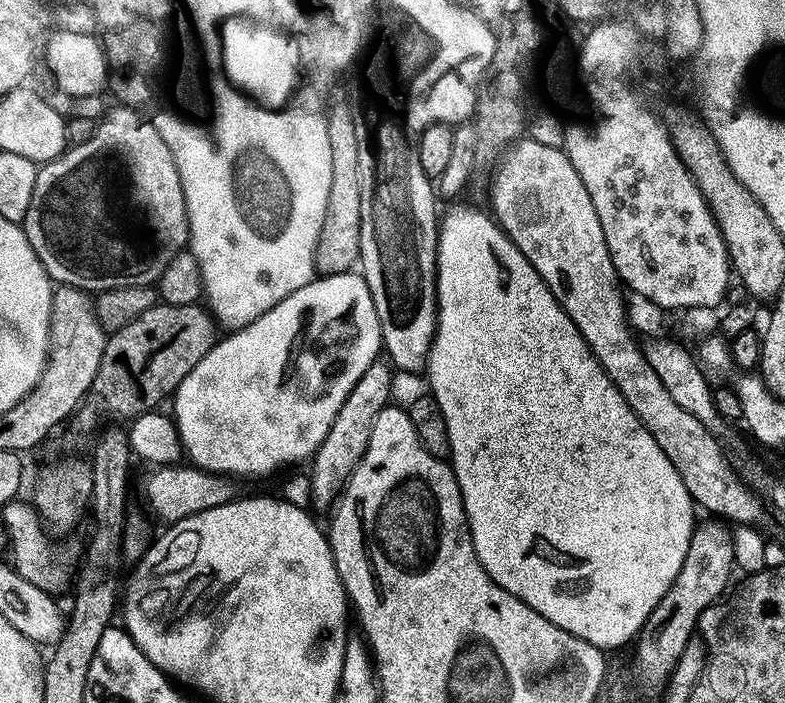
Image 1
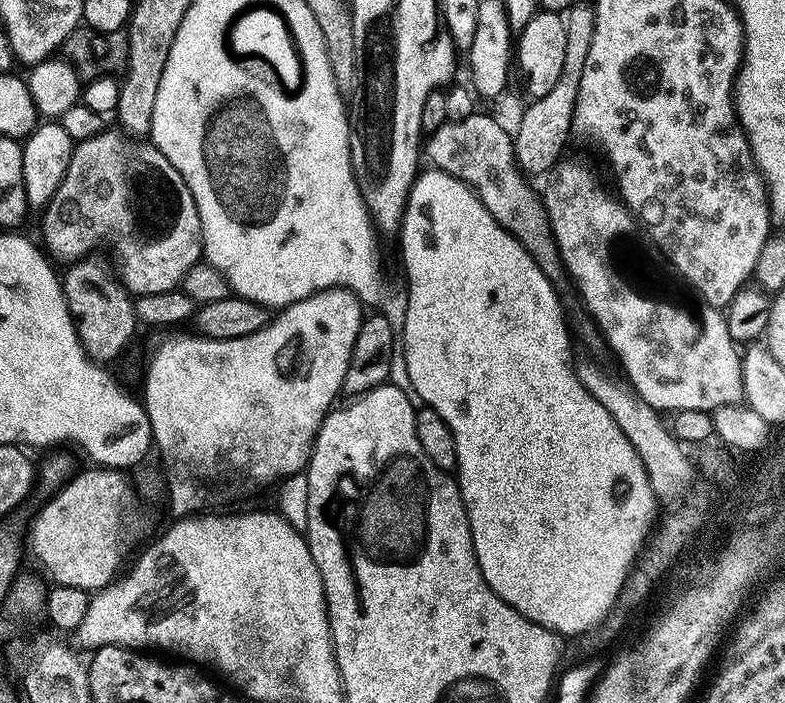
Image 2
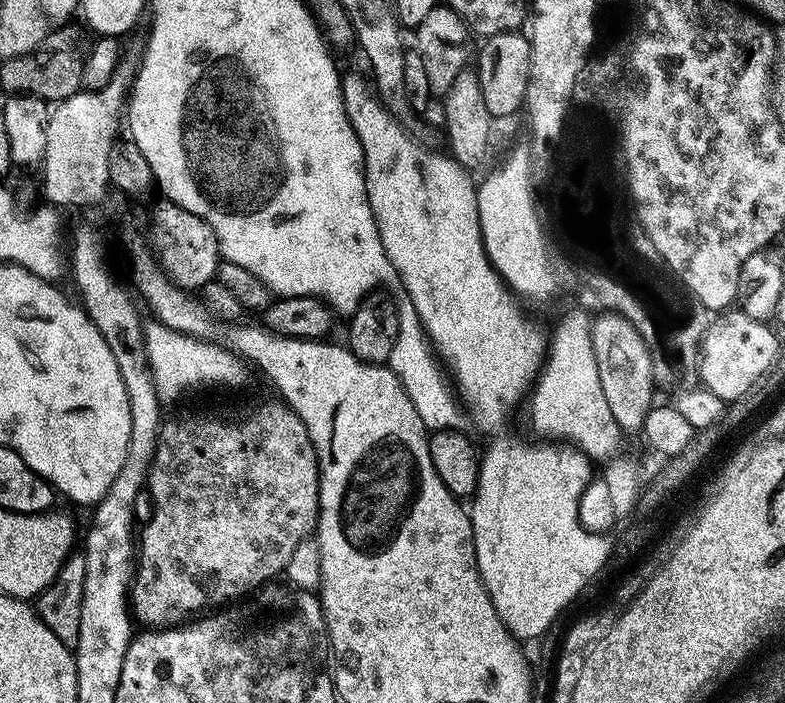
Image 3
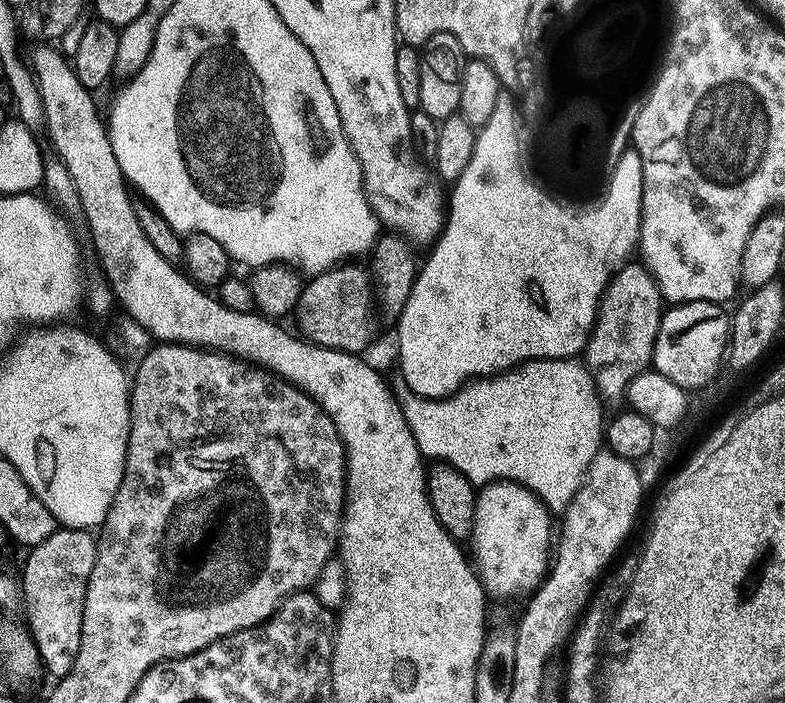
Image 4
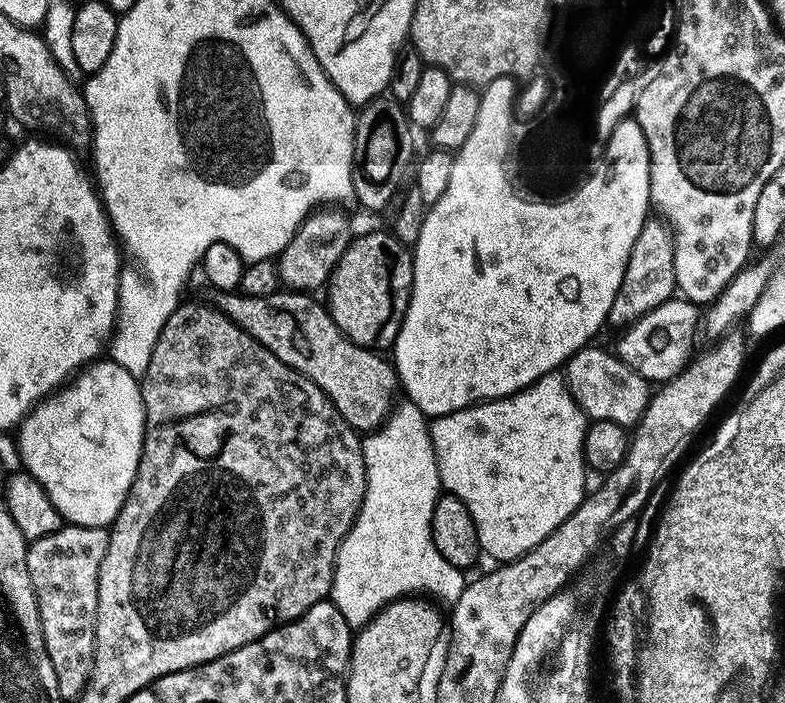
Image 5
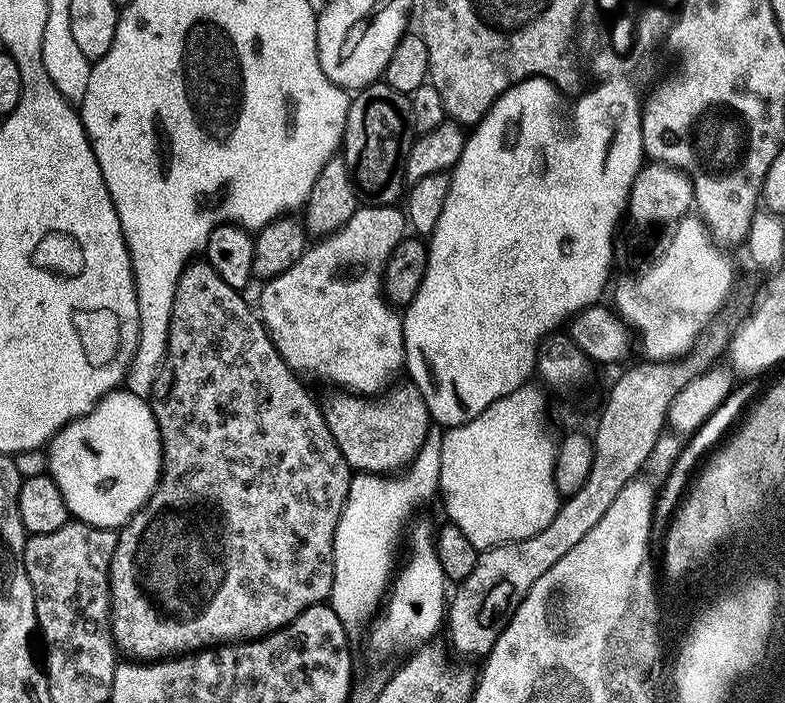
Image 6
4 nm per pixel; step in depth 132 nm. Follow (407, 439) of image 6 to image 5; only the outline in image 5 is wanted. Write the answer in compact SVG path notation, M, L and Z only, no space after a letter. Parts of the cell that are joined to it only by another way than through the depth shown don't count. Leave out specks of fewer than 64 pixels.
M208 288L206 294L207 303L226 314L234 326L250 334L250 338L266 346L270 354L321 388L338 414L342 414L357 433L374 432L388 419L398 396L398 377L393 361L383 360L379 351L347 340L338 330L327 307L315 300L315 295L277 290L265 296L248 296L239 290L223 292L217 288Z

